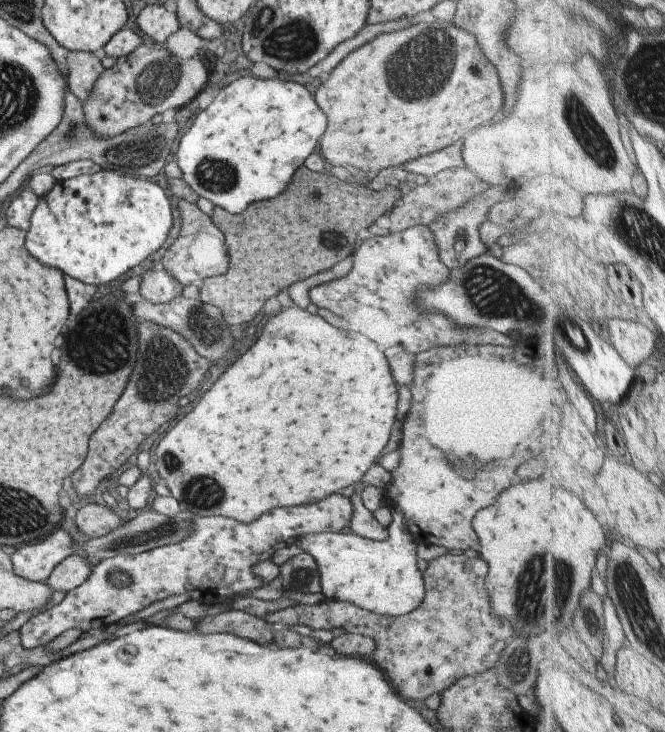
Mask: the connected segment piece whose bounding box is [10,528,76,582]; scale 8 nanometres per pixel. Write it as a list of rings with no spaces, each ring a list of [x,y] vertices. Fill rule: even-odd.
[[[61,528],[44,540],[24,544],[15,550],[10,556],[14,572],[24,580],[34,582],[45,582],[58,564],[76,554],[74,539],[68,530]]]

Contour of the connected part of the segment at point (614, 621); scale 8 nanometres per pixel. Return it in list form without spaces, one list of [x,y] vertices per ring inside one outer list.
[[[609,594],[603,597],[603,609],[605,628],[603,634],[603,654],[600,663],[607,674],[607,682],[610,686],[619,688],[615,678],[618,664],[617,656],[618,650],[626,642],[626,632],[624,632],[624,624],[620,620],[618,608],[616,608],[616,604],[614,604],[614,600],[612,600]]]

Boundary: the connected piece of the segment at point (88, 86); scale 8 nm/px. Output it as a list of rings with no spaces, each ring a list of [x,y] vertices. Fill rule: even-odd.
[[[68,51],[66,54],[68,71],[68,88],[81,101],[90,96],[94,88],[94,80],[100,78],[104,72],[104,66],[101,62],[101,54],[90,51]]]

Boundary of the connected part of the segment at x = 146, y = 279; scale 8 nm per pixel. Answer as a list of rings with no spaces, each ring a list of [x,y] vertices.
[[[155,265],[142,276],[139,294],[150,302],[170,302],[174,296],[182,294],[184,288],[178,280],[174,280],[166,268]]]

